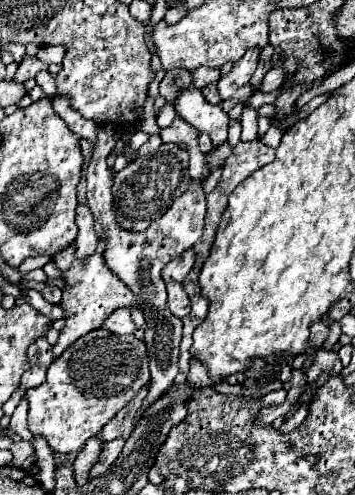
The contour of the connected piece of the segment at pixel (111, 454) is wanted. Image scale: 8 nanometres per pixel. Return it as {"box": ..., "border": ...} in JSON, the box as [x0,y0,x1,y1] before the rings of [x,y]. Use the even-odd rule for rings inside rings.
{"box":[89,440,125,478],"border":[[[111,440],[111,442],[107,442],[105,446],[103,446],[103,452],[99,454],[99,460],[95,462],[95,466],[91,468],[91,472],[89,472],[89,476],[91,478],[95,478],[95,476],[101,476],[103,472],[107,472],[107,468],[117,460],[117,456],[119,456],[119,452],[123,450],[123,444],[125,444],[125,440]]]}

